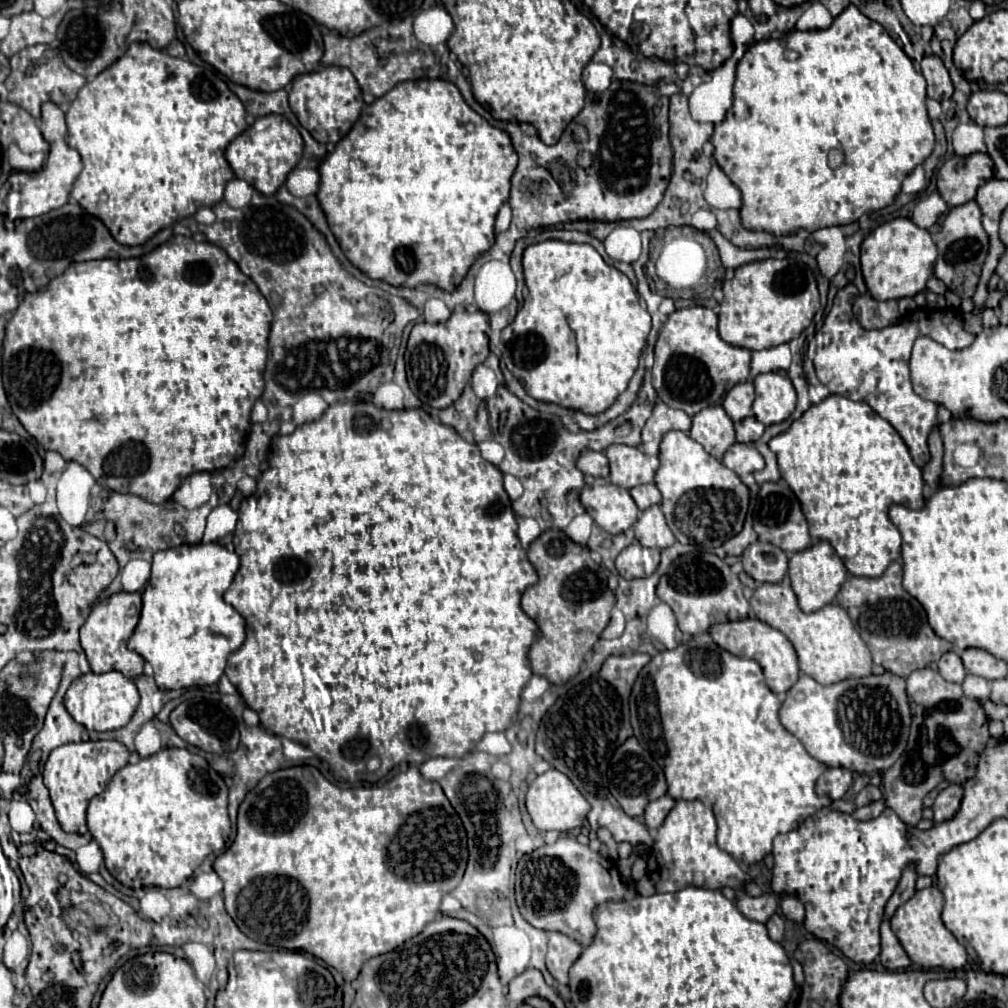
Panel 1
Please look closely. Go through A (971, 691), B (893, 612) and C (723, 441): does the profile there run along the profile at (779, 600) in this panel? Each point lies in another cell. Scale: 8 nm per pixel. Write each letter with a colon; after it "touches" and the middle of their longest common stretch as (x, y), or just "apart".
A: apart
B: touches (857, 630)
C: apart

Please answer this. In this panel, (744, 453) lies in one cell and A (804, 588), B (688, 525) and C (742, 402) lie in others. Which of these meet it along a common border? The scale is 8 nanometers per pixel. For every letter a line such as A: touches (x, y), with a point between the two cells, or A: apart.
A: apart
B: touches (728, 468)
C: apart

